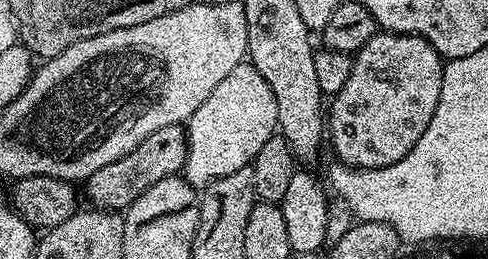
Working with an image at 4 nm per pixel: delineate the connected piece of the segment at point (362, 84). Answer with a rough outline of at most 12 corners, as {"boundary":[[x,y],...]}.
{"boundary":[[385,31],[331,100],[335,158],[390,169],[426,133],[445,60]]}

